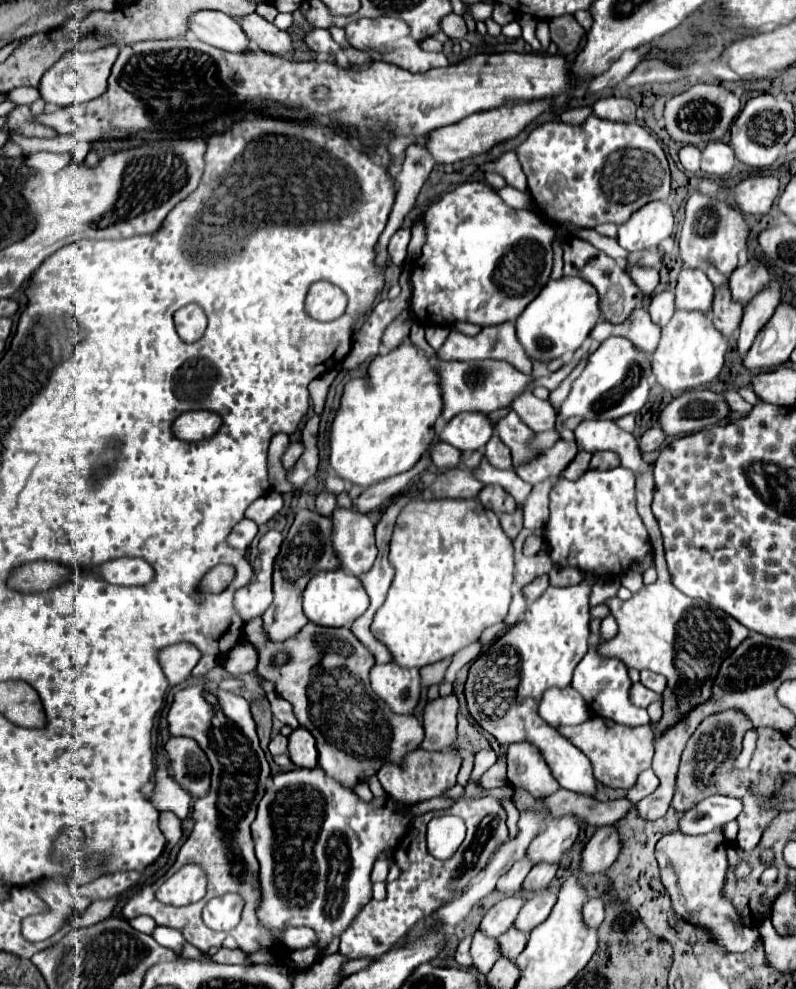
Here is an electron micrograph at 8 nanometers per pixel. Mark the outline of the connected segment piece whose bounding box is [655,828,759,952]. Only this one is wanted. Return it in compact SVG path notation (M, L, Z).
M721 828L703 834L703 836L683 836L681 832L673 832L663 836L655 846L655 858L661 870L661 882L671 896L671 904L677 916L705 928L711 940L719 944L719 948L727 948L727 952L747 952L753 948L755 940L759 938L757 928L743 926L737 910L731 906L729 900L723 898L723 884L727 872L727 858L725 858L725 838Z

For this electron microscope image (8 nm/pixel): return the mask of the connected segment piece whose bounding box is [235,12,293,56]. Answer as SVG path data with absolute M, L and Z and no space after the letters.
M253 12L251 16L243 16L235 20L241 24L243 32L247 32L247 38L251 40L251 44L255 44L259 50L271 52L277 56L289 56L293 52L289 34L275 28L271 22L267 22L259 14Z

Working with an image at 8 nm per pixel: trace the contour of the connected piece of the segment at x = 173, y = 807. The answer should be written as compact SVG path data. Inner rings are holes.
M159 768L155 772L155 780L157 780L155 806L159 808L159 812L173 812L177 818L185 820L191 808L191 796L177 782L173 780L165 782L165 776L169 776L167 768Z

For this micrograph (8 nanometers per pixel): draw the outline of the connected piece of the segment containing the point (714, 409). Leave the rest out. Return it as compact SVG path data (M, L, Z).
M691 390L673 398L659 412L657 424L667 436L683 436L719 424L727 416L729 408L721 394L711 390Z

